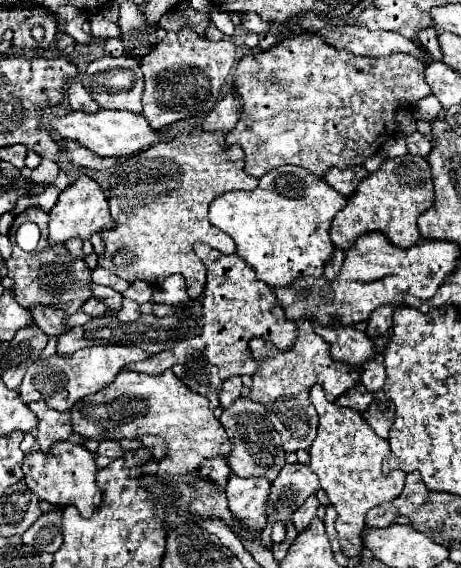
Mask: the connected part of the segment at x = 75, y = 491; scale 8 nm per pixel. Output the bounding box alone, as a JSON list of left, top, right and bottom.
[23,440,101,514]

